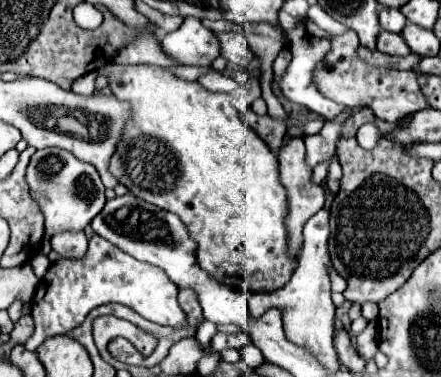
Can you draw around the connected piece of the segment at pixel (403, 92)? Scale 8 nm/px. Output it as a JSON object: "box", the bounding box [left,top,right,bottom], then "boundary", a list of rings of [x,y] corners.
{"box":[313,29,425,123],"boundary":[[[353,29],[333,37],[329,53],[317,63],[313,71],[313,81],[323,97],[343,105],[343,107],[367,107],[375,117],[395,123],[401,117],[413,113],[415,109],[425,109],[425,97],[421,97],[421,87],[417,85],[417,75],[413,71],[395,71],[385,67],[371,67],[357,57],[359,37]]]}

